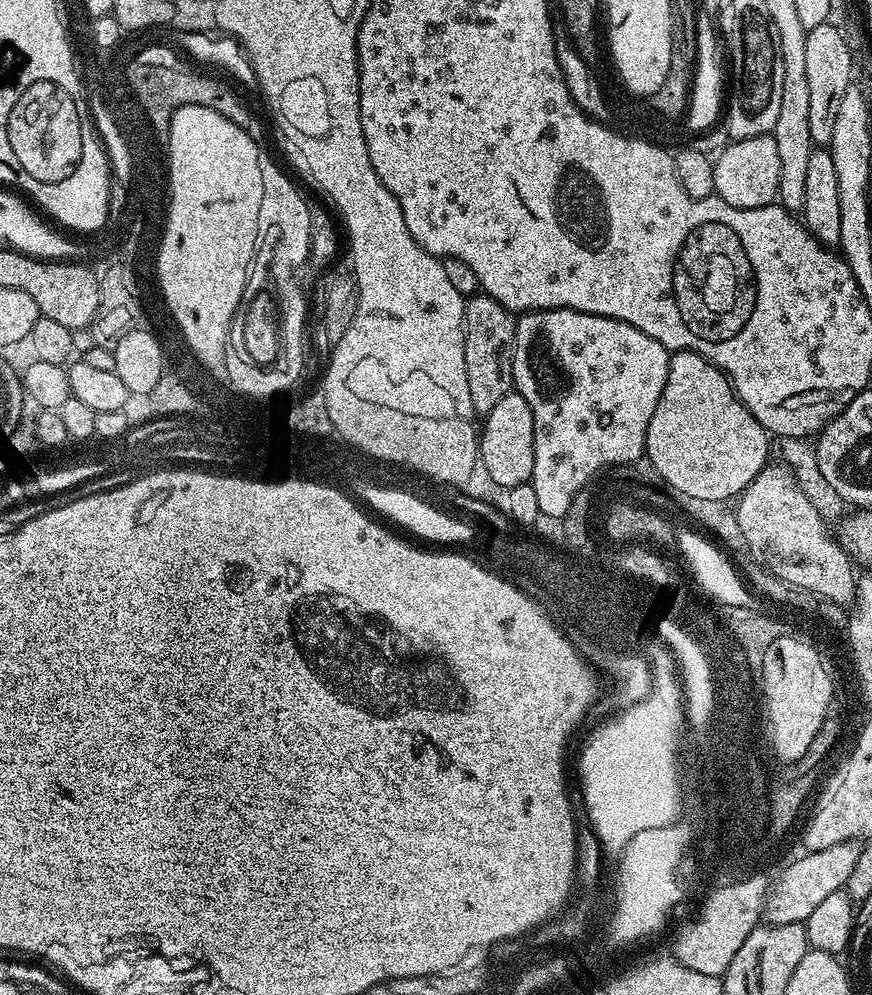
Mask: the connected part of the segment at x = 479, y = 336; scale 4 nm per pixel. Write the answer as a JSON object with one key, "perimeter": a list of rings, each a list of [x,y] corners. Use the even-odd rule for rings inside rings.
{"perimeter":[[[483,292],[470,296],[464,305],[464,340],[466,382],[469,383],[470,402],[479,417],[491,415],[498,402],[513,391],[513,344],[516,341],[516,323],[513,313],[502,307],[492,296]]]}

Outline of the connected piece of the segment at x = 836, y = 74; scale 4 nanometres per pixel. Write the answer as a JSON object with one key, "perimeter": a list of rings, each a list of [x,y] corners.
{"perimeter":[[[829,22],[808,29],[806,34],[806,78],[810,81],[810,138],[813,145],[831,145],[838,106],[853,83],[853,53],[850,40]]]}

